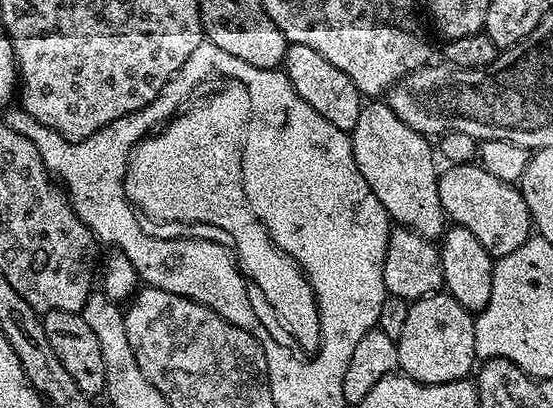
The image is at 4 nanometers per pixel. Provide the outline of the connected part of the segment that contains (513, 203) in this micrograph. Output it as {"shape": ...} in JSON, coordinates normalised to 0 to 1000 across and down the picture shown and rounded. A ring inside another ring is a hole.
{"shape":[[[816,402],[807,412],[810,417],[803,414],[794,431],[797,510],[821,551],[848,559],[848,569],[870,588],[870,608],[877,608],[890,635],[920,627],[920,618],[962,581],[960,522],[942,471],[926,449],[884,431],[884,422],[864,402]]]}

